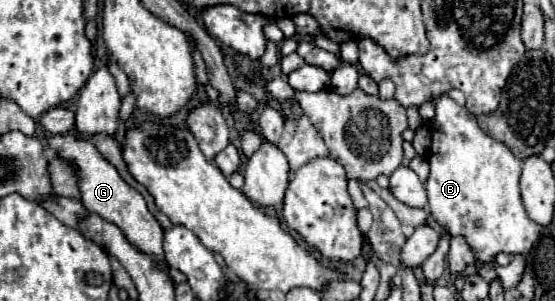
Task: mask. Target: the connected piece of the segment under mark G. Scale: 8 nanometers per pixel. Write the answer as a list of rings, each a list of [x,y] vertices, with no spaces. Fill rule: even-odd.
[[[76,133],[52,135],[50,137],[50,147],[52,147],[54,153],[58,153],[58,155],[62,155],[66,159],[72,159],[78,165],[80,193],[82,193],[84,207],[90,213],[102,215],[102,219],[106,219],[108,223],[114,223],[126,235],[128,243],[134,243],[134,247],[138,247],[138,251],[146,251],[146,255],[154,255],[154,259],[158,259],[158,263],[166,263],[164,247],[162,247],[164,229],[150,215],[142,195],[120,179],[118,171],[96,151],[96,147],[90,141],[78,139]]]

